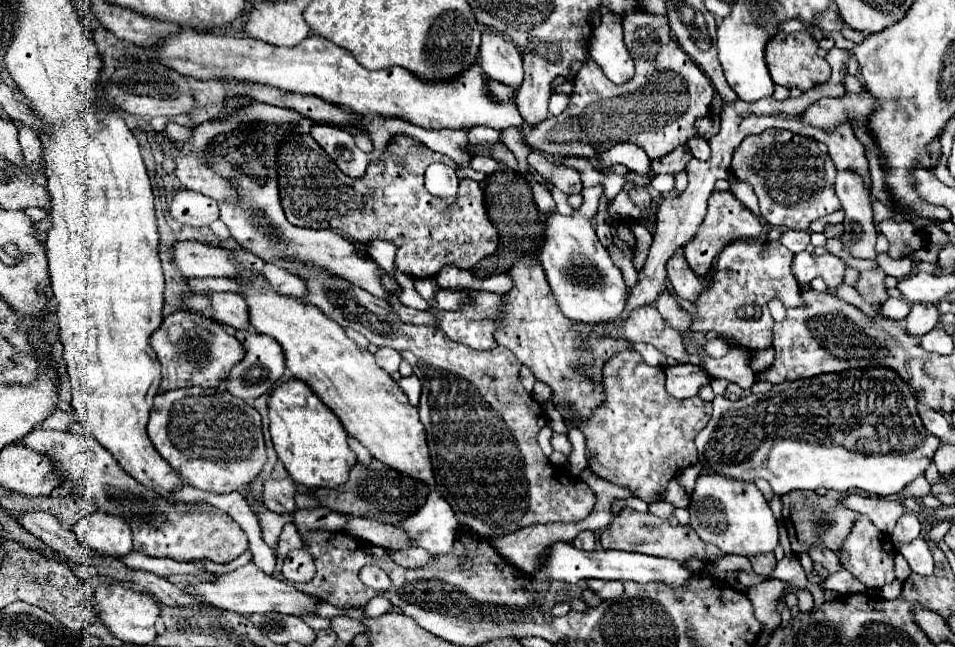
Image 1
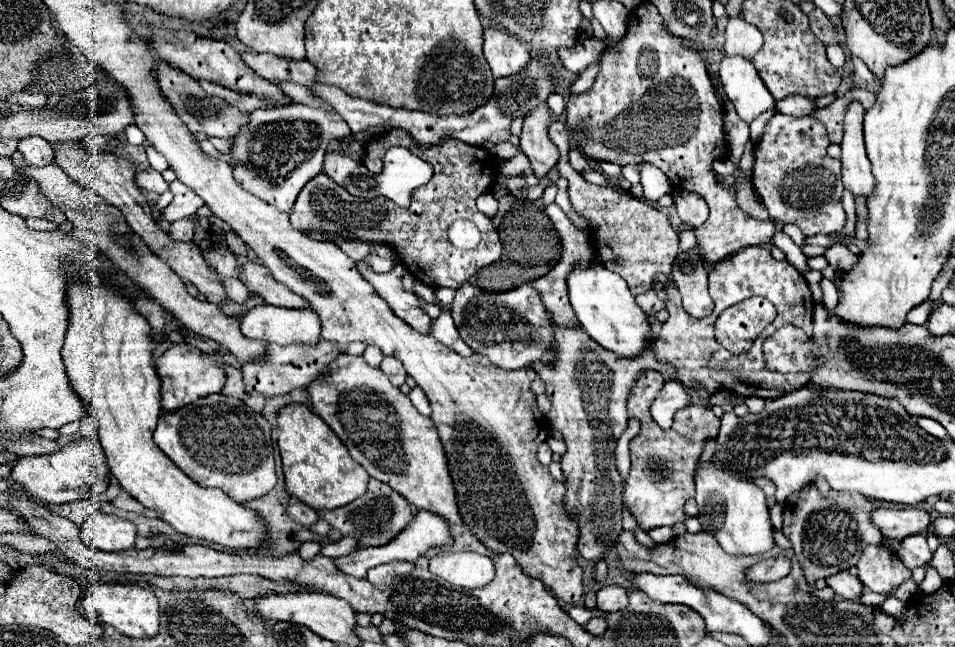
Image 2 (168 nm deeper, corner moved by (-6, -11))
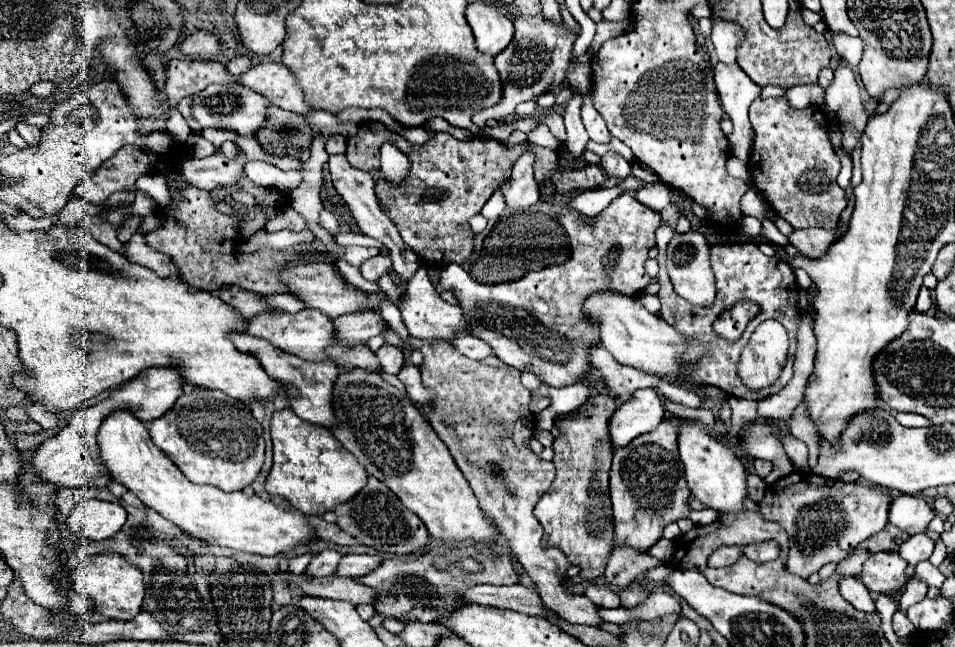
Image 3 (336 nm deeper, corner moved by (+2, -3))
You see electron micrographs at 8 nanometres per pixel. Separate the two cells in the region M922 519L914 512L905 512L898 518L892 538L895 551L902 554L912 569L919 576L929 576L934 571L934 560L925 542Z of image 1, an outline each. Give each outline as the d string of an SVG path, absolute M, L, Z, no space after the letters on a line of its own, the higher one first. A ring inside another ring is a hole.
M905 512L901 518L898 518L892 538L899 542L911 542L919 538L925 530L924 528L922 531L920 523L923 524L922 519L914 512Z
M924 534L911 542L899 542L893 540L895 551L902 554L912 569L912 573L919 576L929 576L934 571L934 560L928 545L925 542Z

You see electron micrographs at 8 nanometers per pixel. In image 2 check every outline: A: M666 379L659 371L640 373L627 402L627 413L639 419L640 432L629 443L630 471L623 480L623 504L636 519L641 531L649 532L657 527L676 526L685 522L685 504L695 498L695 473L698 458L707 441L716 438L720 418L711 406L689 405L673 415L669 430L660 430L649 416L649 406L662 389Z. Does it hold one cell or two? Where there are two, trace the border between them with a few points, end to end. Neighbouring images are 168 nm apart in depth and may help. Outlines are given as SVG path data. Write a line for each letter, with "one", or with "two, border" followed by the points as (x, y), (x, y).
A: one

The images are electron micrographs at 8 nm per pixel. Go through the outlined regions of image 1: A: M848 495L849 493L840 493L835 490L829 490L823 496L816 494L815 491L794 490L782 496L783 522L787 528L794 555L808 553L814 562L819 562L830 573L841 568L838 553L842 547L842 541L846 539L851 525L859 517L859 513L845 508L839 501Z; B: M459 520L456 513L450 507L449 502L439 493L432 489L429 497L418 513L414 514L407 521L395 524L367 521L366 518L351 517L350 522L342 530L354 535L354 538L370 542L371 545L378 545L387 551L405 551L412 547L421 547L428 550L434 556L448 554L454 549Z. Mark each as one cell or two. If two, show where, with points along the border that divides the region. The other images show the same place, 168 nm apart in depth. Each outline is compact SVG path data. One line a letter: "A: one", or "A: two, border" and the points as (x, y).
A: two, border (808, 552), (808, 547), (811, 544), (817, 544), (832, 549), (837, 553)
B: two, border (396, 525), (407, 533), (415, 546)

